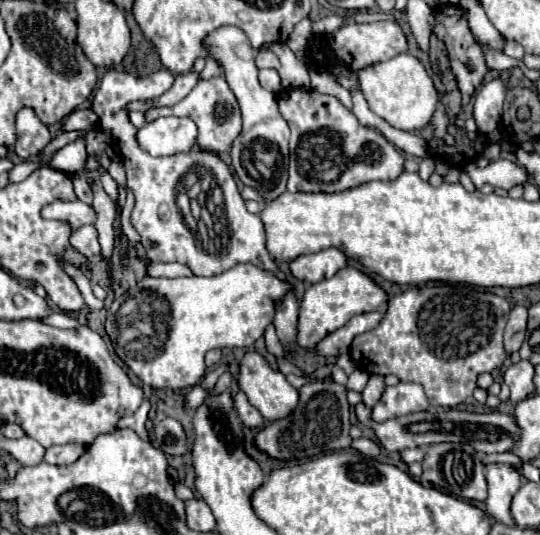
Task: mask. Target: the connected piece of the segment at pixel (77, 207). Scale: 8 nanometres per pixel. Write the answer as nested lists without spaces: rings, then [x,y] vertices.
[[[80,199],[78,201],[54,201],[52,205],[46,205],[42,209],[42,215],[50,219],[58,219],[58,221],[68,221],[72,229],[78,229],[80,225],[96,221],[94,209],[82,203]]]

